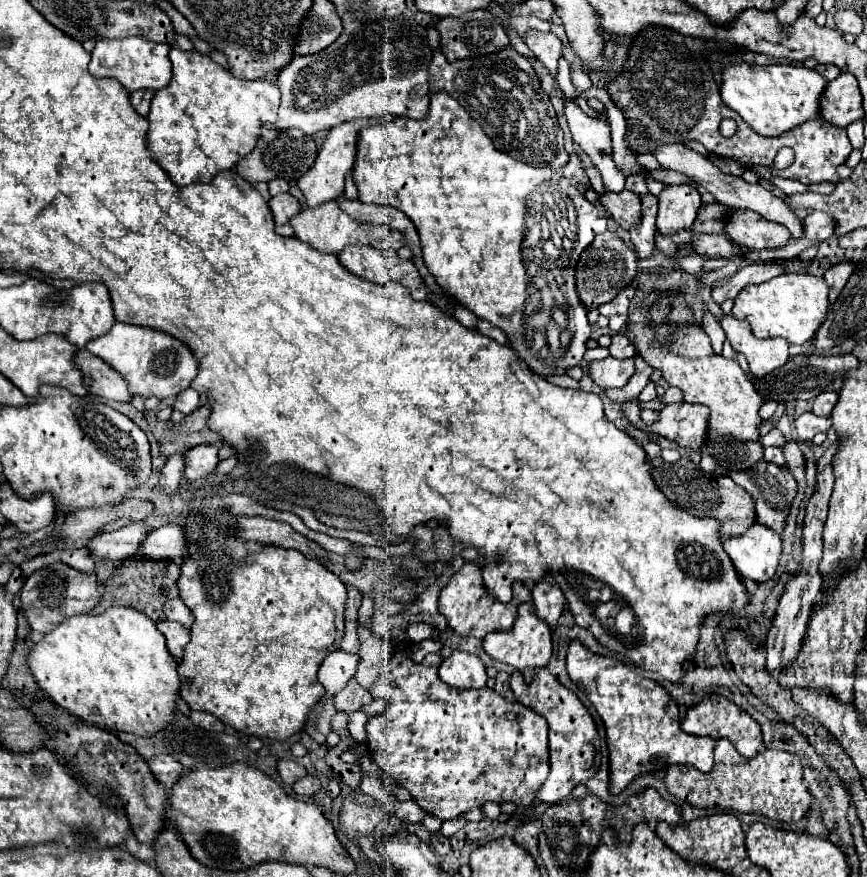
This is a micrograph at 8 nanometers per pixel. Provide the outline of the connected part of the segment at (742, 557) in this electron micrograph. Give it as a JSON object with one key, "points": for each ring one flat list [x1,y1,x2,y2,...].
{"points":[[752,523,742,535,722,541,722,547,736,571,752,581,772,579,782,553,780,535,760,523]]}

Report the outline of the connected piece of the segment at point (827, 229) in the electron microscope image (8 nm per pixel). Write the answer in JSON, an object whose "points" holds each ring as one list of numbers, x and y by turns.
{"points":[[812,211,810,215,806,215,802,225,804,225,804,239,824,241,832,235,832,217,828,217,828,213]]}

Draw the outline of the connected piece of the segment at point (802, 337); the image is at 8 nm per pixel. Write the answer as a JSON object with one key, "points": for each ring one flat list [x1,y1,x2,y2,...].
{"points":[[784,273,770,281,744,287,734,299,732,315,748,321,752,333,760,339,784,337,788,343,802,345,814,337,816,329,826,319,828,311,828,285,810,273]]}

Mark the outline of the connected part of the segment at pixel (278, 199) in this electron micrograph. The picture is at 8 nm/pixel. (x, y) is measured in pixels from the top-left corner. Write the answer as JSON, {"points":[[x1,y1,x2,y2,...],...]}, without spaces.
{"points":[[280,193,268,201,274,221,276,221,276,233,282,237,294,237,294,229,290,225,290,219,300,213,300,203,290,193]]}

